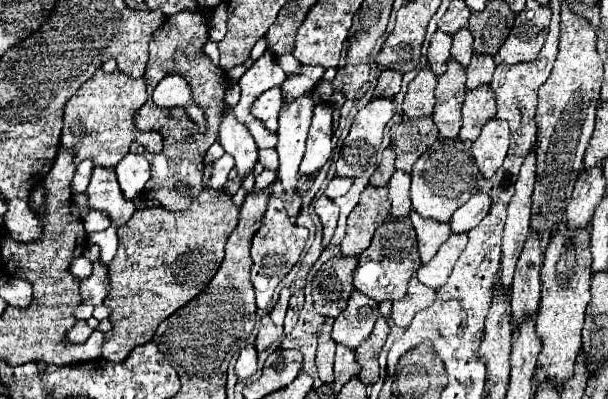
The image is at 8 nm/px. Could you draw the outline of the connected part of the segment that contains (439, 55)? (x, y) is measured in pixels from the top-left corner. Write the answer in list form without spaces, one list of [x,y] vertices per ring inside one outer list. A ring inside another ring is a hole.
[[[435,31],[429,43],[429,53],[427,53],[427,61],[429,61],[429,69],[435,75],[441,75],[445,71],[447,59],[449,59],[449,49],[451,49],[451,35],[443,33],[443,31]]]

